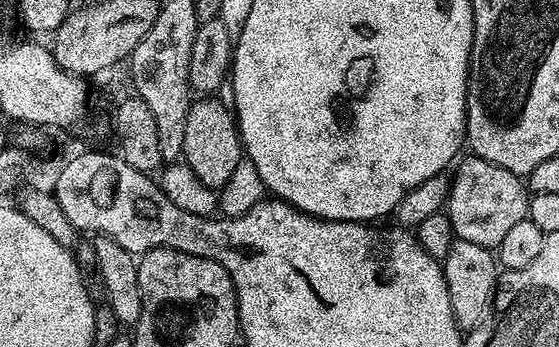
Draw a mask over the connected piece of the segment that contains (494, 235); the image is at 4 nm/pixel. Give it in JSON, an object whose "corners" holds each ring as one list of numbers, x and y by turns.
{"corners":[[466,157,465,162,462,160,456,166,457,174,451,177,449,200,445,202,443,209,453,228,454,238,492,250,503,243,507,231,515,227,515,223,528,218,531,194,526,182,518,174,484,161,482,157]]}

